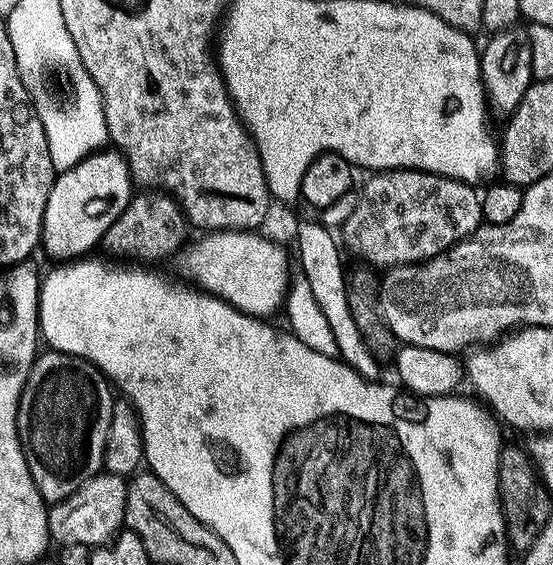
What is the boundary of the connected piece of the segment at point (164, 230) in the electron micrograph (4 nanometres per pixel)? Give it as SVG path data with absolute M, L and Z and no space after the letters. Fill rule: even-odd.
M140 190L132 197L132 201L126 206L126 210L122 210L122 214L118 214L118 218L114 222L114 226L110 226L110 230L106 230L102 241L102 248L112 255L112 258L120 258L116 256L125 256L128 262L143 262L145 265L155 265L155 260L164 260L167 256L175 257L177 253L185 247L186 241L189 239L190 225L188 219L184 216L184 211L180 209L176 199L171 194L163 190Z

